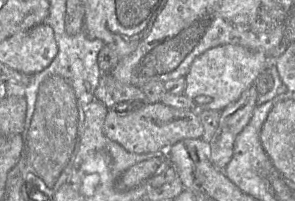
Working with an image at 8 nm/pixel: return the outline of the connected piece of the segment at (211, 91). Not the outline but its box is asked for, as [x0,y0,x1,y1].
[184,44,269,110]

